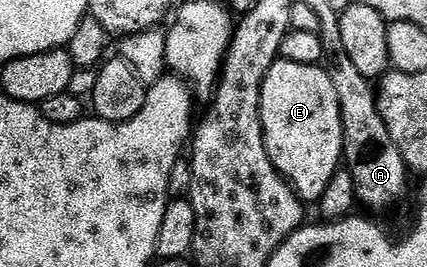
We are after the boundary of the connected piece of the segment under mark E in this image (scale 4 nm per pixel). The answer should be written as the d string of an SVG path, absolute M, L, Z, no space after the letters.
M278 59L268 70L262 87L262 129L268 158L276 166L283 180L294 189L303 202L316 202L328 190L328 182L340 171L342 155L342 119L340 118L340 98L332 87L325 67L313 64L300 66L300 62Z

